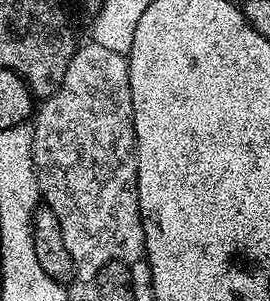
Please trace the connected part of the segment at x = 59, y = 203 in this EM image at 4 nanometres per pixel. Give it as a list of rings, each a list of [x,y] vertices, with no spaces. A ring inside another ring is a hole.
[[[94,40],[82,44],[67,63],[67,75],[51,96],[40,102],[33,126],[33,158],[41,200],[59,219],[63,243],[71,251],[76,280],[92,282],[98,271],[112,261],[134,263],[145,252],[145,232],[137,194],[137,140],[133,126],[129,58],[104,48]]]

